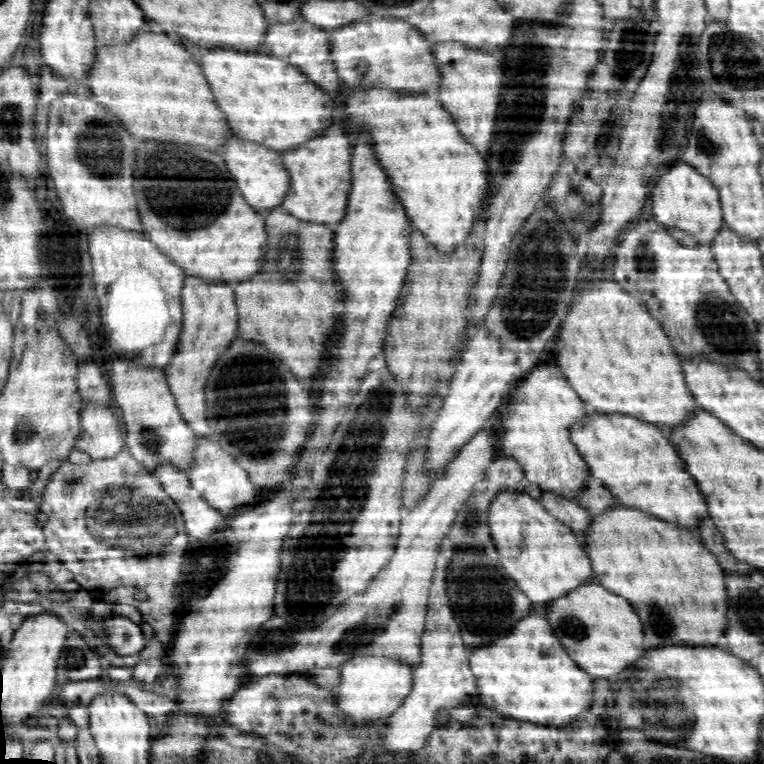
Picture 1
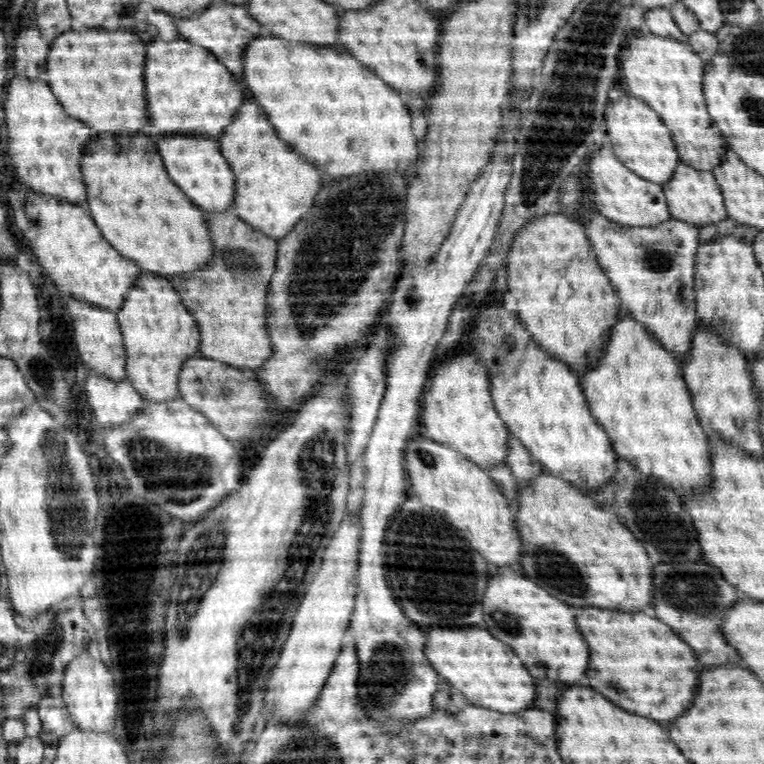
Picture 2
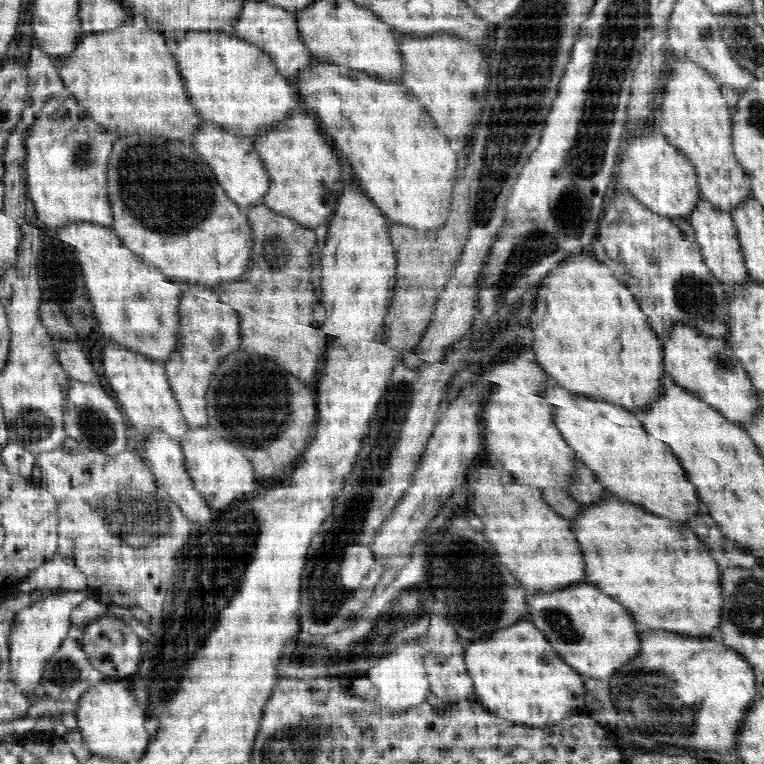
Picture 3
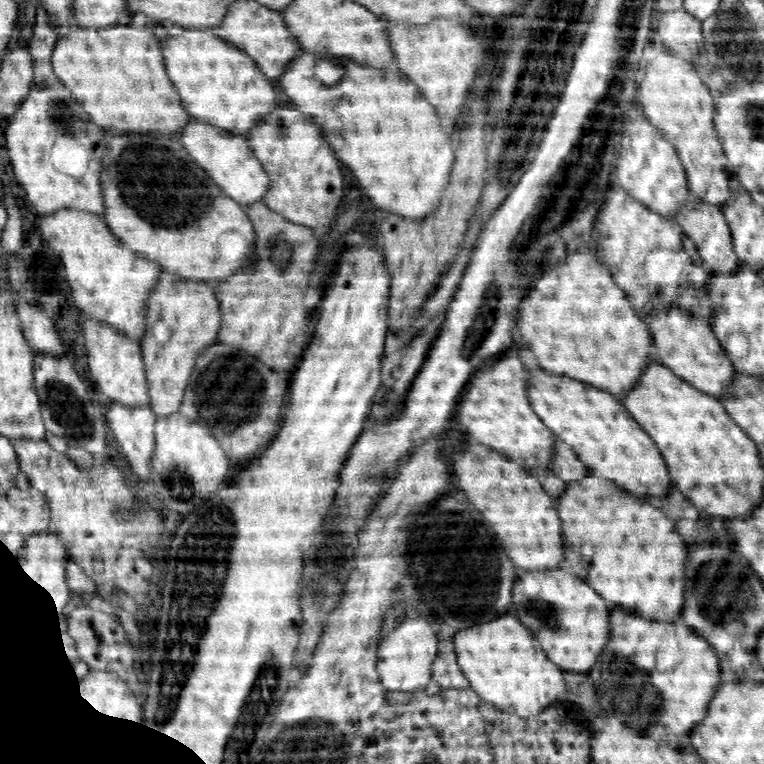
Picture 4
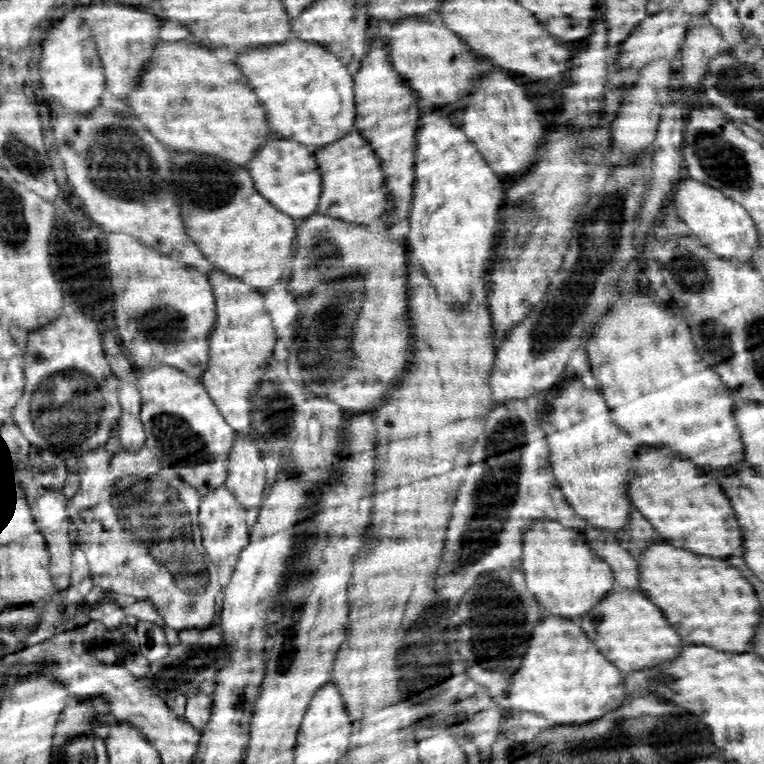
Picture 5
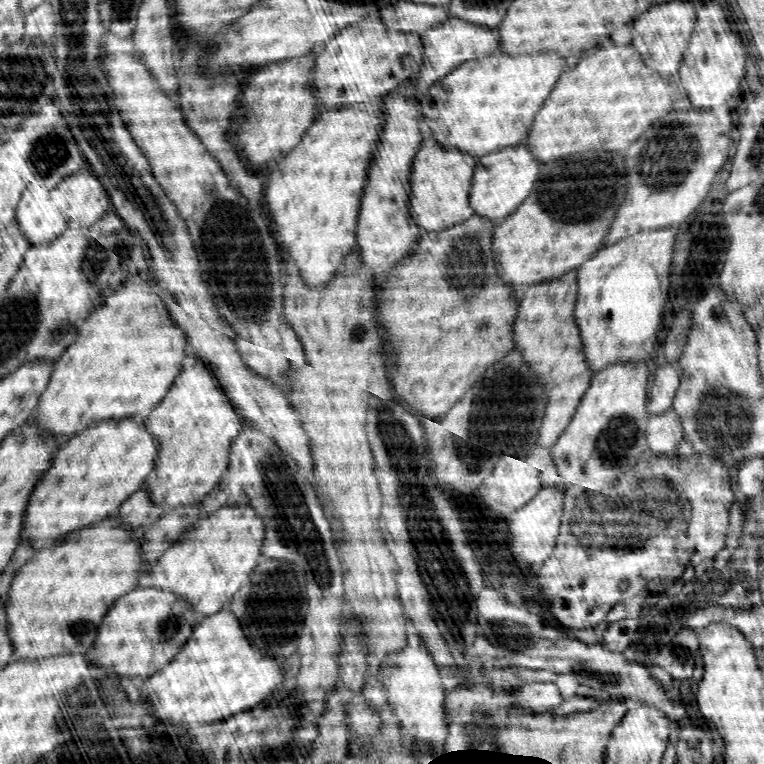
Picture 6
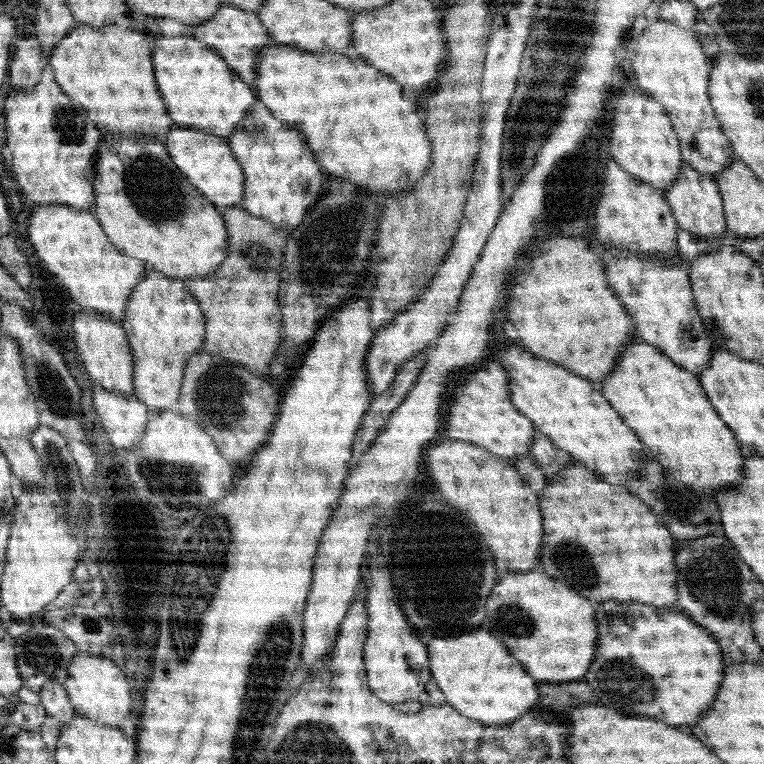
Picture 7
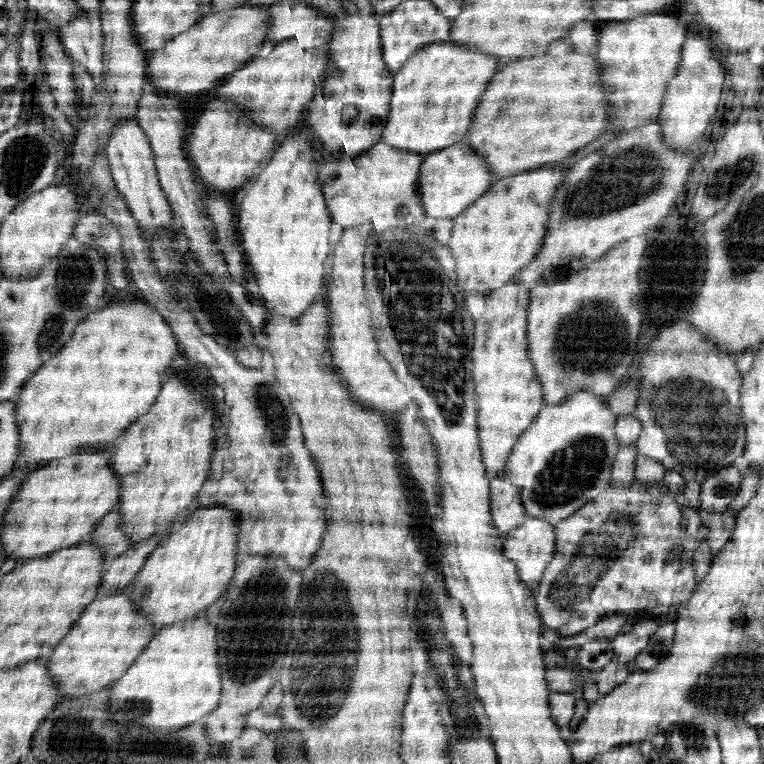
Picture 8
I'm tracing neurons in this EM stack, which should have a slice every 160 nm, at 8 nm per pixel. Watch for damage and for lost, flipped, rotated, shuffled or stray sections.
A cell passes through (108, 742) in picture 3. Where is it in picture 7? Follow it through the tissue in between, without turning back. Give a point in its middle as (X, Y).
(97, 686)

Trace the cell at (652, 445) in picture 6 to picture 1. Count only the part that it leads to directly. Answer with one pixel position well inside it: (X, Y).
(101, 435)

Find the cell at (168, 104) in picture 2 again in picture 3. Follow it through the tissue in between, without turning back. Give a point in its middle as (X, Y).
(235, 83)

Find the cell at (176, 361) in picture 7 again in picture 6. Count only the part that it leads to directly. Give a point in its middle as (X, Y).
(541, 328)

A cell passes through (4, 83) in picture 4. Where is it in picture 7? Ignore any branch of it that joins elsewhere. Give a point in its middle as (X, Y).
(26, 69)

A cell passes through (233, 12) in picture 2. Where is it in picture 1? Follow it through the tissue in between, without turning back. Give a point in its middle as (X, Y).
(299, 42)

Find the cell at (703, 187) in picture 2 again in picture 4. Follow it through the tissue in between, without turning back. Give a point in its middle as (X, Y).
(706, 225)

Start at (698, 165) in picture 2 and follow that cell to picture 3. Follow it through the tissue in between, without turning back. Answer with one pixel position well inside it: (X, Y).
(696, 118)

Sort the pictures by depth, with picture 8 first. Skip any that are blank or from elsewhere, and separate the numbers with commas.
8, 5, 6, 1, 3, 4, 7, 2

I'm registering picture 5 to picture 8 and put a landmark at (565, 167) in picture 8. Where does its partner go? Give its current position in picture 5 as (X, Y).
(194, 164)

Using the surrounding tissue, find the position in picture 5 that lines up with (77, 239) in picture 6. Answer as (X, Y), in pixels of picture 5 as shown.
(683, 243)

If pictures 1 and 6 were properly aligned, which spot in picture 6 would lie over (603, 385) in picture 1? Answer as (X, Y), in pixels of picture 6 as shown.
(153, 376)

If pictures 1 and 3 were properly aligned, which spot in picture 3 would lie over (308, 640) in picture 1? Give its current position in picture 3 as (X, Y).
(321, 648)

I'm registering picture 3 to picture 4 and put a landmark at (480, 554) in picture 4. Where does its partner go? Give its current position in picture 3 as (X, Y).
(474, 564)

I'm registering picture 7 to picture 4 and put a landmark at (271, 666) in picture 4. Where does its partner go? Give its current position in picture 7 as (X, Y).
(274, 662)

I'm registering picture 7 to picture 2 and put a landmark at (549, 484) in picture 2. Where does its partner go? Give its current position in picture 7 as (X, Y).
(558, 461)

